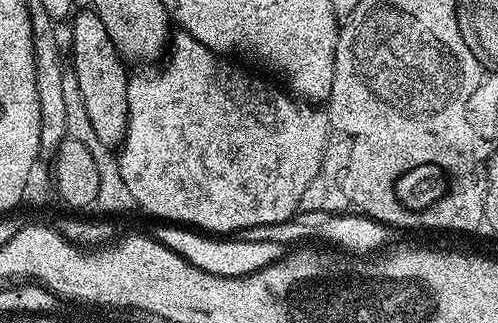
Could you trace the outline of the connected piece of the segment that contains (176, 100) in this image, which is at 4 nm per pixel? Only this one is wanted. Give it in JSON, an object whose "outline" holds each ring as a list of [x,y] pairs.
{"outline":[[[183,31],[177,32],[170,41],[170,56],[163,62],[164,69],[152,67],[149,73],[132,73],[128,79],[128,126],[124,132],[124,140],[118,149],[118,162],[122,180],[130,195],[134,195],[137,206],[161,222],[179,223],[181,226],[195,227],[208,235],[236,235],[239,229],[256,229],[259,225],[273,227],[295,217],[300,209],[300,200],[306,187],[314,183],[318,171],[322,167],[324,152],[328,146],[328,115],[323,108],[297,99],[291,92],[283,88],[275,89],[267,85],[260,77],[239,69],[235,60],[210,51],[194,35]]]}

